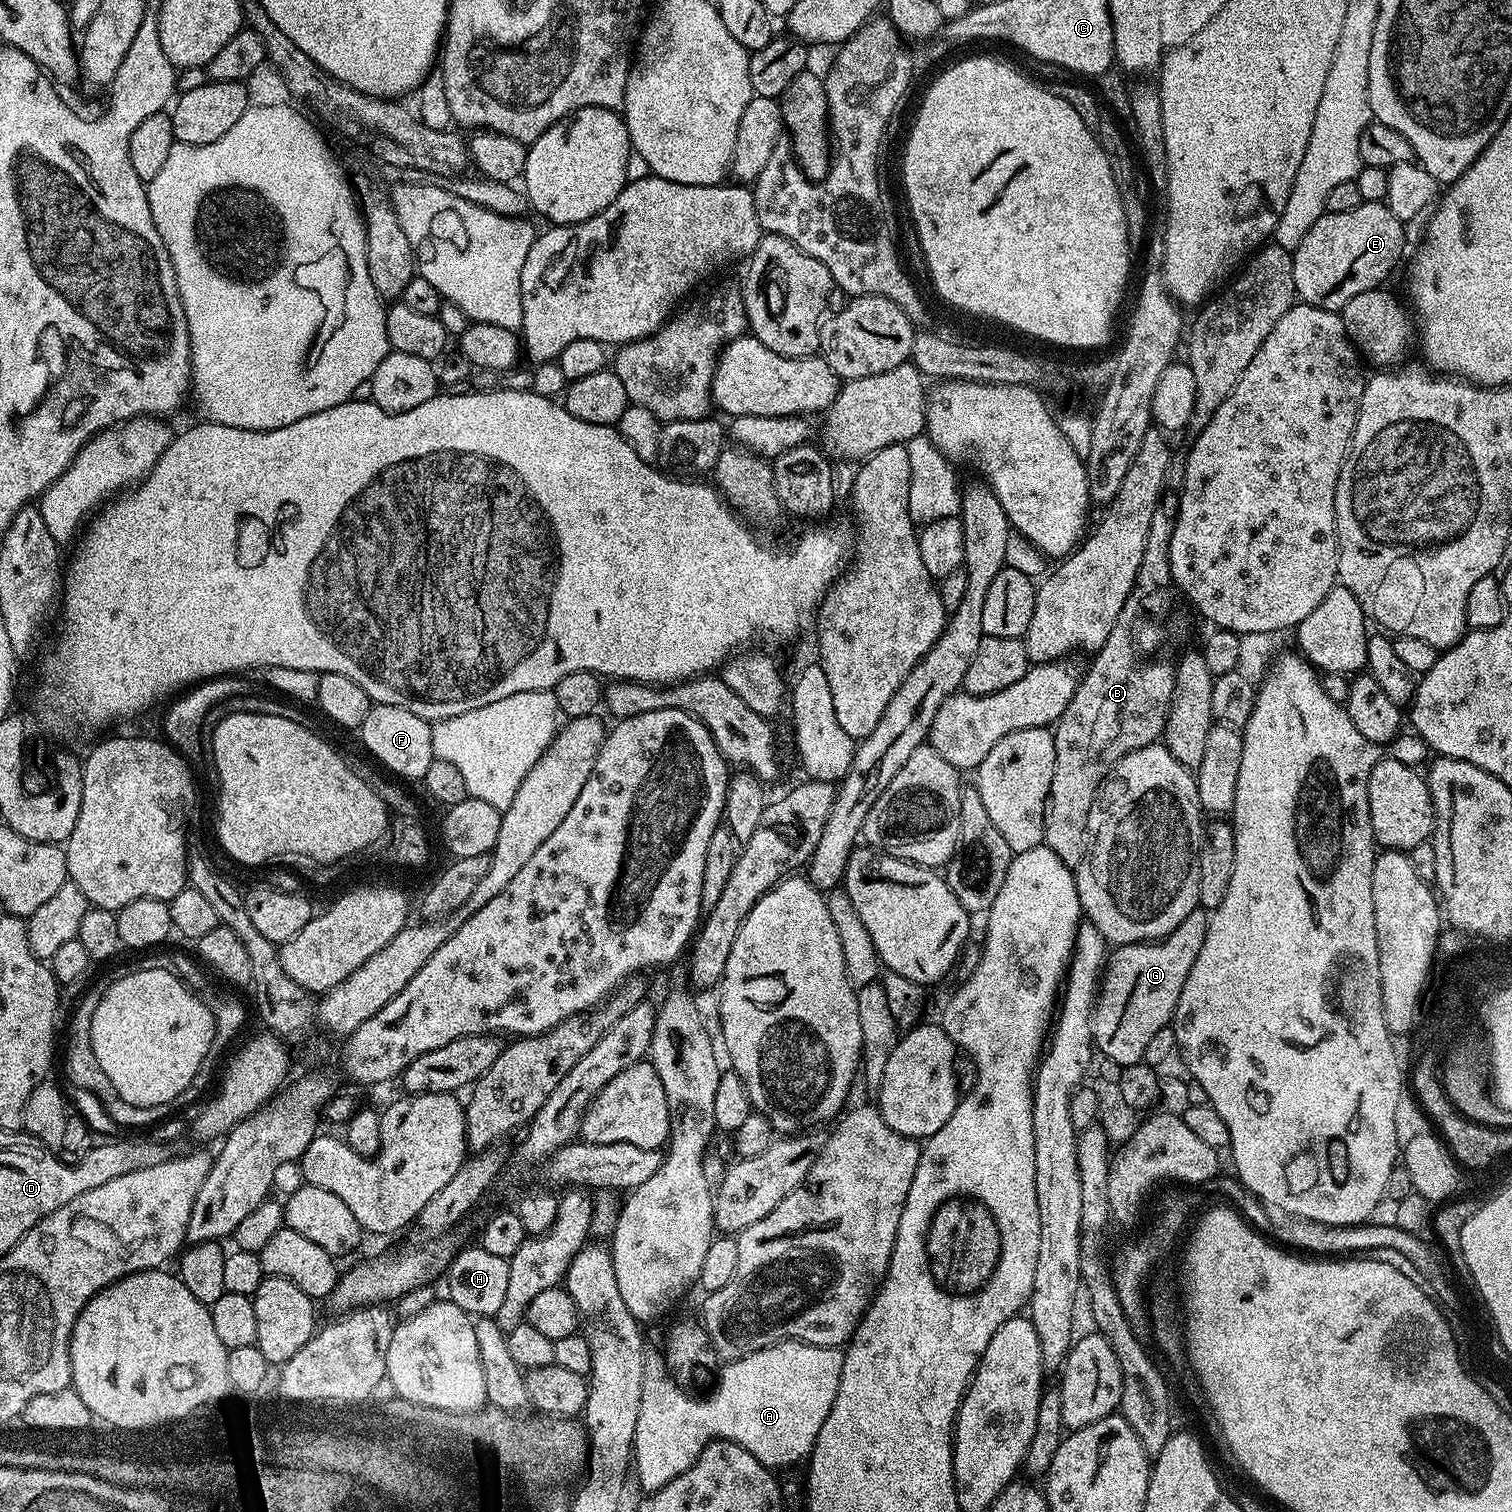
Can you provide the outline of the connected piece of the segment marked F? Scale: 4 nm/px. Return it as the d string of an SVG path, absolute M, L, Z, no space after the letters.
M373 703L368 709L358 736L364 748L381 764L381 769L393 772L396 776L405 776L408 780L423 781L426 770L433 760L432 724L418 714L410 714L402 706Z

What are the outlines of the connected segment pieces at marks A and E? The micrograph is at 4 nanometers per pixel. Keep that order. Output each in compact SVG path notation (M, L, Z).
M782 1340L779 1344L772 1344L754 1354L743 1356L740 1360L725 1363L716 1389L705 1400L692 1404L691 1398L688 1397L691 1395L674 1386L673 1381L666 1378L663 1359L659 1355L645 1355L638 1426L634 1430L632 1443L634 1480L636 1476L645 1493L657 1492L659 1488L666 1486L666 1482L690 1470L690 1466L694 1466L704 1447L712 1440L734 1442L750 1450L750 1454L754 1454L758 1462L773 1470L788 1468L799 1460L807 1461L818 1438L818 1430L822 1430L822 1422L826 1422L834 1406L834 1398L838 1394L842 1378L843 1361L844 1352L839 1347L823 1348L817 1344L804 1344L800 1340Z
M1365 202L1343 214L1325 212L1322 218L1318 218L1318 222L1314 222L1314 226L1310 226L1306 238L1302 238L1302 242L1298 242L1298 246L1291 249L1297 297L1310 306L1340 312L1346 302L1350 302L1350 298L1358 298L1358 294L1380 288L1392 266L1400 258L1400 251L1404 248L1404 228L1405 221L1399 220L1384 202Z

